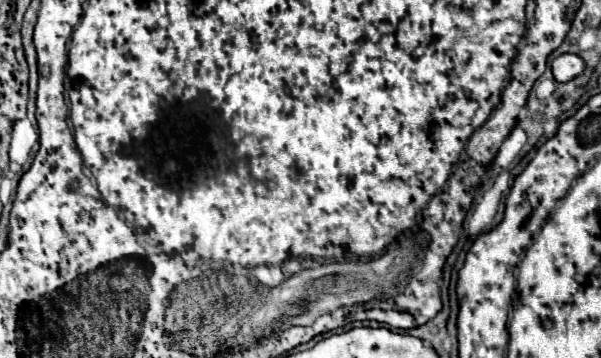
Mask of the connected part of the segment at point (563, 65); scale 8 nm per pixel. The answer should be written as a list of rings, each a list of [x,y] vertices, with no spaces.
[[[562,54],[552,62],[552,72],[556,82],[568,82],[582,74],[584,70],[584,60],[576,54]]]

